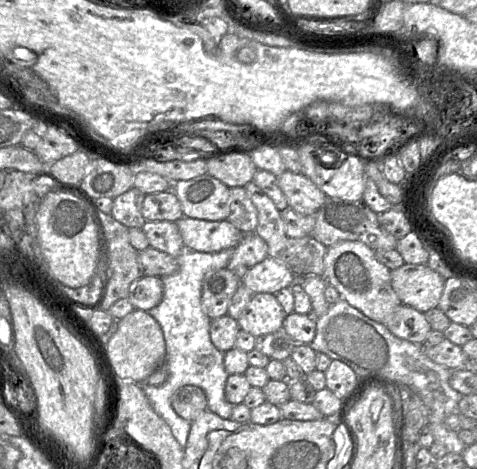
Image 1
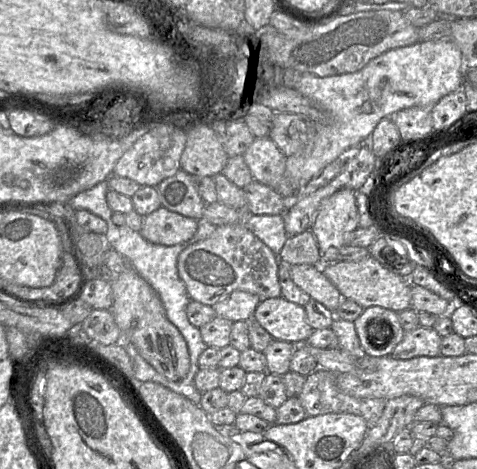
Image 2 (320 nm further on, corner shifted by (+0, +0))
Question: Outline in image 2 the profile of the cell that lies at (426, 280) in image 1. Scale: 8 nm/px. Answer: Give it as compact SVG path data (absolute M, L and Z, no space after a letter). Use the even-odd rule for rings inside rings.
M372 256L361 260L322 264L322 272L338 289L343 298L353 300L364 309L379 306L396 312L411 307L411 286L409 279L393 273Z

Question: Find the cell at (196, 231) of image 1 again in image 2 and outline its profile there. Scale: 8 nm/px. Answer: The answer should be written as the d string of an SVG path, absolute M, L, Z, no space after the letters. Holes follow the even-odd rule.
M160 207L144 216L140 234L149 242L173 246L191 239L197 232L199 221Z

